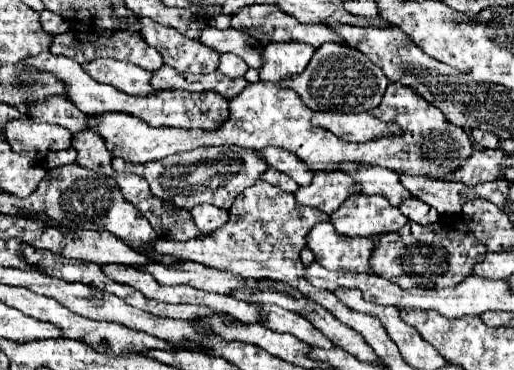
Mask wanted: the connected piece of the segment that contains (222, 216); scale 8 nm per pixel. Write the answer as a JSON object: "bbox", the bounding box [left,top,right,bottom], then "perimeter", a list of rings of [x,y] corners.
{"bbox":[189,205,227,233],"perimeter":[[[197,205],[195,209],[189,211],[197,229],[203,233],[215,231],[217,227],[221,227],[227,221],[227,211],[223,209],[215,209],[211,205]]]}

